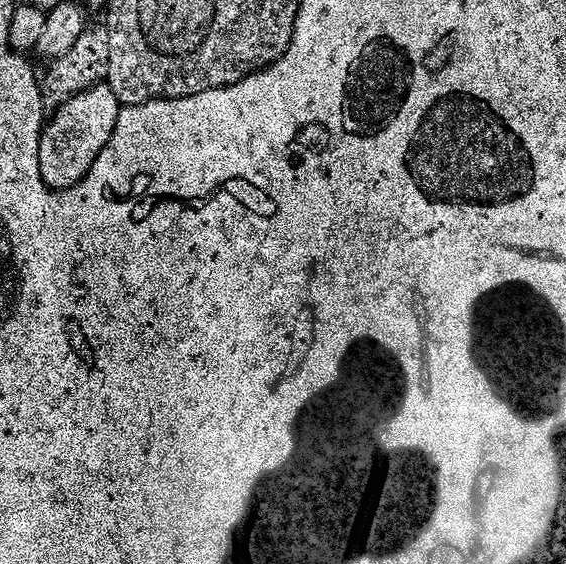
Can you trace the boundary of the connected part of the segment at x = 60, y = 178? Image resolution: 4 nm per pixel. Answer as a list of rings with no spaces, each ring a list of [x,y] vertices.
[[[106,83],[73,95],[60,109],[50,114],[39,134],[39,170],[41,179],[51,189],[68,189],[89,173],[97,155],[105,151],[117,127],[120,103]]]

